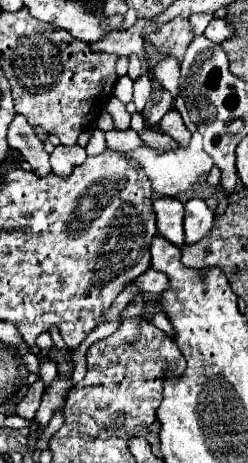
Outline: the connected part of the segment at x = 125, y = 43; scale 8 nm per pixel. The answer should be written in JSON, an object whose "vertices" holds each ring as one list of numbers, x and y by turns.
{"vertices":[[140,19,126,31,110,31,100,41,90,43,90,49,100,53,112,53,118,57,128,57,132,53,142,57,142,45,144,45,142,33,146,27,152,27,152,23,148,23,148,19]]}

